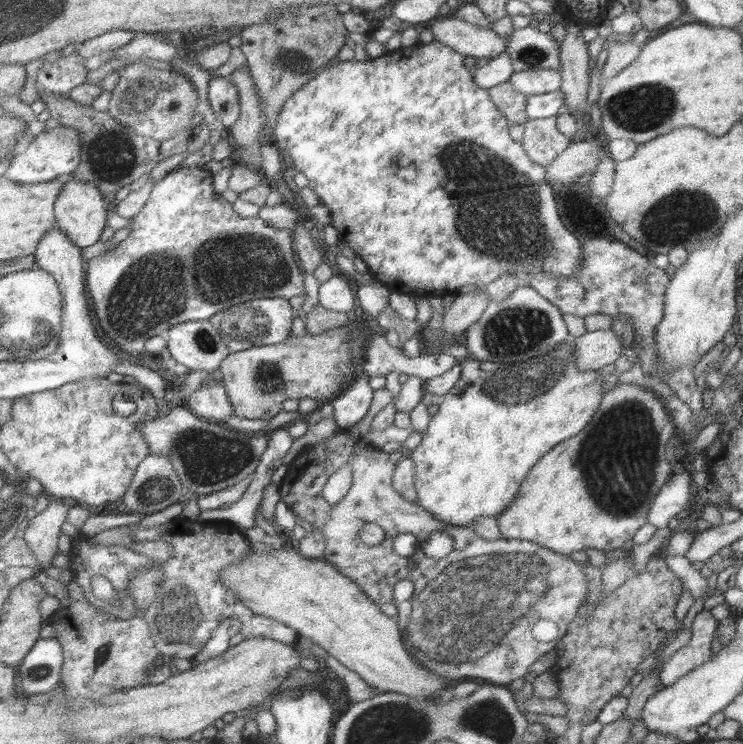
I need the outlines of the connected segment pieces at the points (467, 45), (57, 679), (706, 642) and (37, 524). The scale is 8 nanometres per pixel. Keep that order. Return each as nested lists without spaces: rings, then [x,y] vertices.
[[[439,16],[431,22],[434,38],[465,57],[489,59],[505,53],[503,38],[491,28],[473,26],[459,17]]]
[[[55,637],[40,638],[19,666],[20,689],[25,694],[53,693],[62,682],[63,643]]]
[[[703,610],[695,614],[690,626],[691,638],[683,647],[673,652],[661,666],[658,678],[663,686],[673,684],[675,680],[709,659],[712,636],[716,633],[716,622],[709,611]]]
[[[47,498],[48,505],[39,514],[32,515],[23,537],[33,555],[37,556],[37,566],[41,570],[51,568],[59,555],[59,536],[69,512],[69,506],[65,506],[59,498]]]

